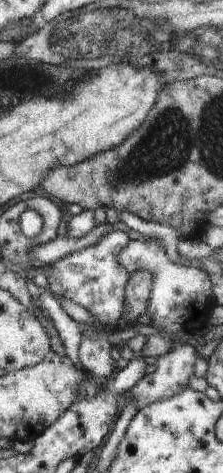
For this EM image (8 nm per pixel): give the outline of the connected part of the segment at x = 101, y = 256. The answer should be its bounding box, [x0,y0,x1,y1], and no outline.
[47,230,129,325]

